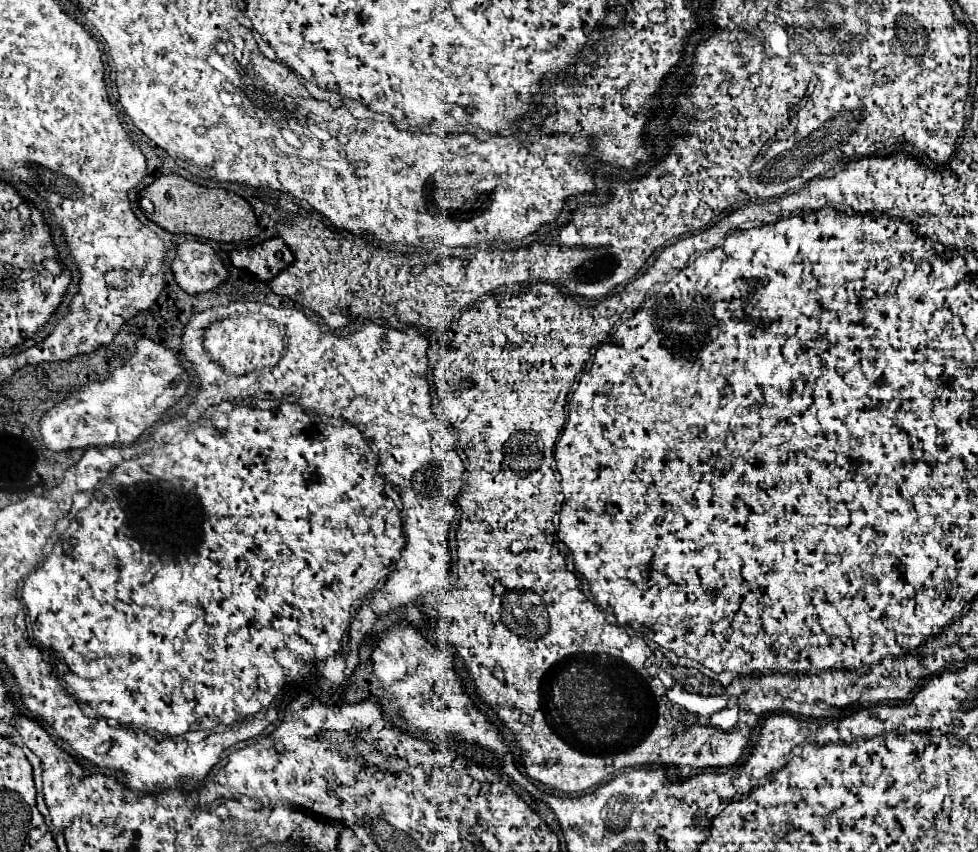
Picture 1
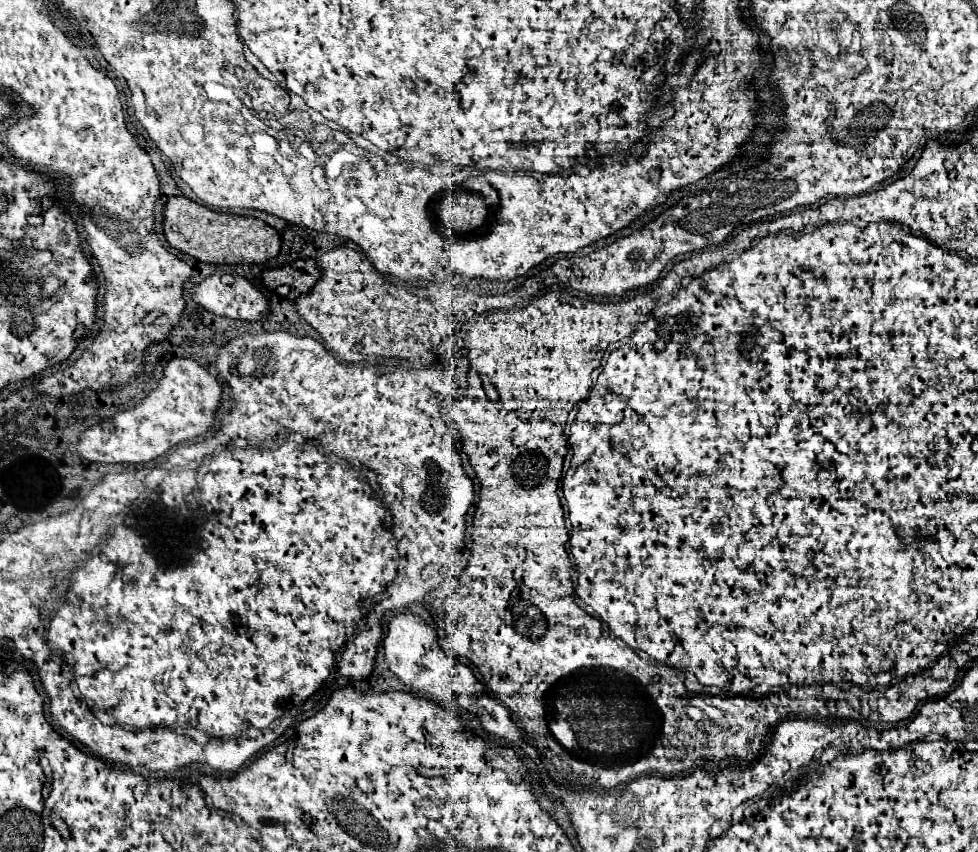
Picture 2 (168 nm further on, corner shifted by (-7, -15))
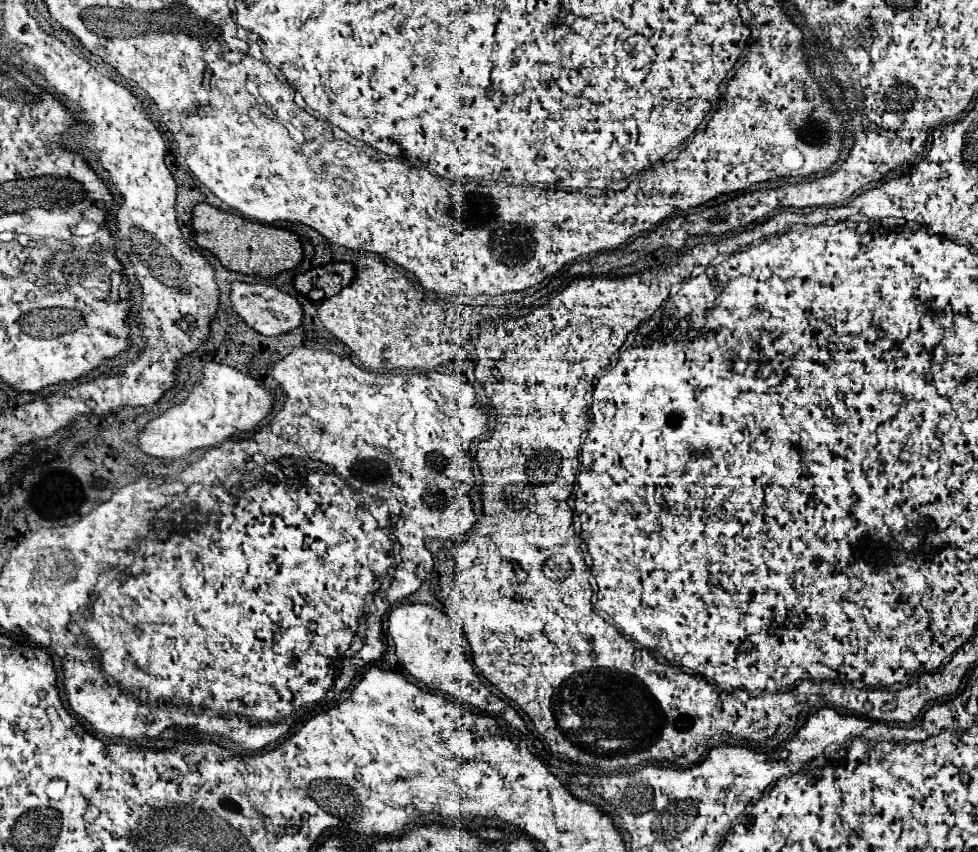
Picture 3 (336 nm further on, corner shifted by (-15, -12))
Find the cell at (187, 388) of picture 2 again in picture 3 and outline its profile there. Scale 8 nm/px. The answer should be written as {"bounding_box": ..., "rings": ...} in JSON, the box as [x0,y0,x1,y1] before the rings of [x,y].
{"bounding_box":[134,362,272,458],"rings":[[[204,362],[202,380],[194,384],[186,402],[168,408],[162,416],[150,420],[134,434],[138,450],[154,458],[180,458],[196,448],[210,448],[222,444],[236,432],[254,428],[272,408],[272,392],[262,382],[244,376],[236,368],[216,362]]]}

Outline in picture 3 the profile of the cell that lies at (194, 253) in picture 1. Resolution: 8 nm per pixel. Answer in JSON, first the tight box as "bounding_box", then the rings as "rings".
{"bounding_box":[230,282,302,336],"rings":[[[232,282],[230,290],[230,304],[232,310],[256,332],[266,336],[278,336],[282,332],[290,332],[300,326],[302,322],[302,306],[298,300],[286,292],[280,292],[274,286],[266,284],[248,284],[248,282]]]}

